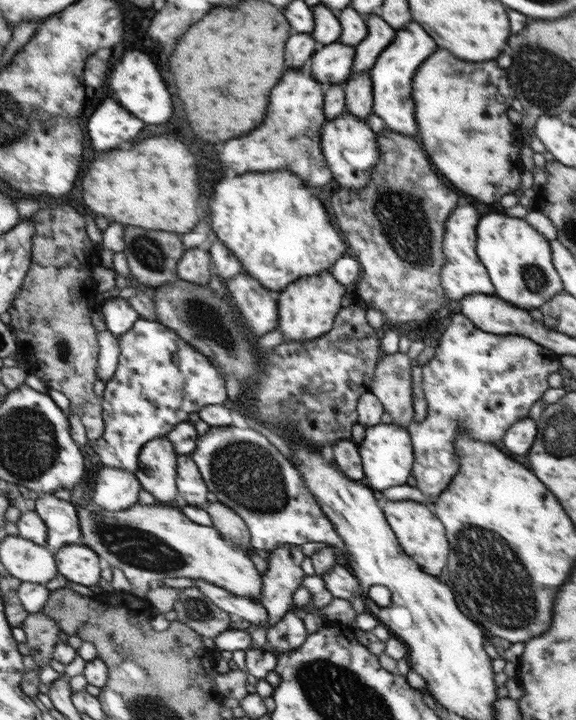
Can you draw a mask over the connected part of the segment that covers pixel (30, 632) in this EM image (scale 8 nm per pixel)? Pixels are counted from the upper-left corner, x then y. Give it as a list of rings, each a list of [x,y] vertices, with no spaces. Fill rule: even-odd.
[[[44,612],[30,613],[23,627],[27,635],[26,643],[31,648],[32,658],[37,666],[29,673],[35,672],[38,677],[38,671],[43,666],[49,666],[54,659],[56,646],[61,642],[59,638],[62,629],[57,621]]]

